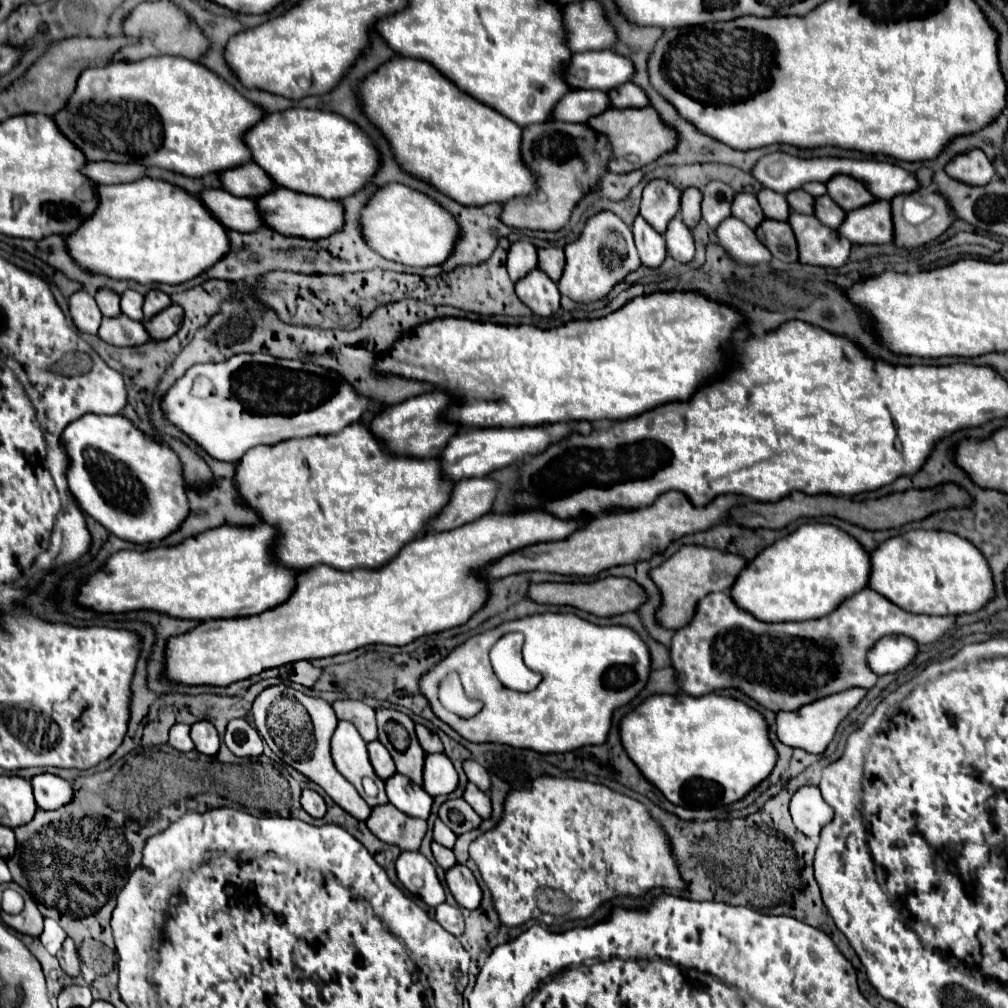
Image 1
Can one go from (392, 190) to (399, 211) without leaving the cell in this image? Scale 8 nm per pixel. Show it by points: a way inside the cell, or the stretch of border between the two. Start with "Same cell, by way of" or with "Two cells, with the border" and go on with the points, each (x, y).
Same cell, by way of (392, 201)

